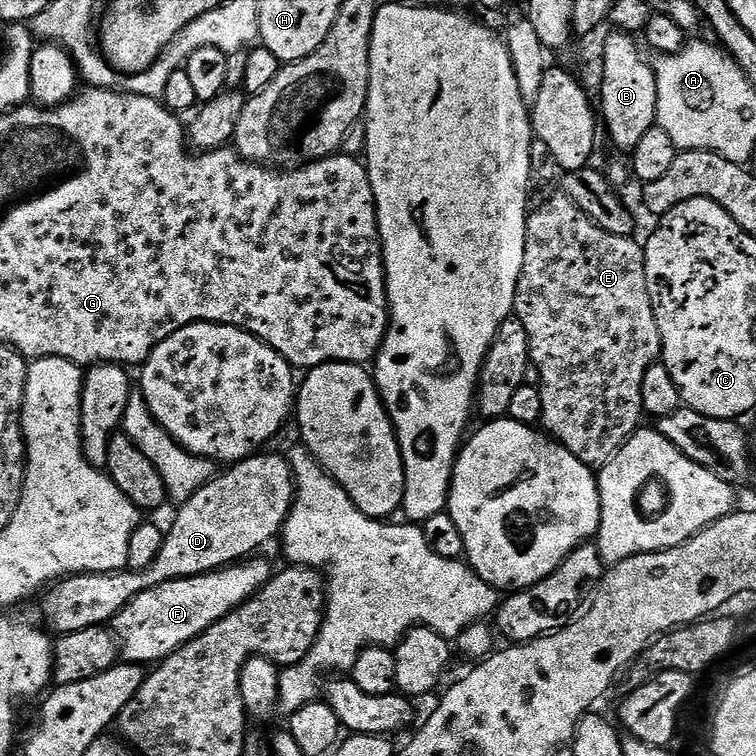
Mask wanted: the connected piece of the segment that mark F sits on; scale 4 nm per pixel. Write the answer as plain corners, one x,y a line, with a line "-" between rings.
248,558
202,576
187,576
181,580
167,580
150,590
142,590
110,621
116,637
118,656
123,663
152,666
174,654
186,642
198,638
214,622
226,618
238,606
255,596
273,576
271,568
260,558

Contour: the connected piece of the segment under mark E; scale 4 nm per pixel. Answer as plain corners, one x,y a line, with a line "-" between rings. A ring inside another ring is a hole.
563,194
552,196
544,200
540,205
533,207
528,214
526,226
526,254
522,258
522,274
516,283
516,307
515,319
526,326
526,338
528,339
528,358
541,374
539,385
542,394
542,428
547,435
551,436
557,444
561,444
578,462
593,470
603,468
610,458
628,441
637,428
641,427
646,413
642,406
642,378
646,378
646,370
649,366
661,359
662,349
660,346
660,331
654,314
654,306
650,298
650,290
646,282
646,262
644,261
643,247
635,244
632,236
619,236
602,230
602,226
594,223
570,198

